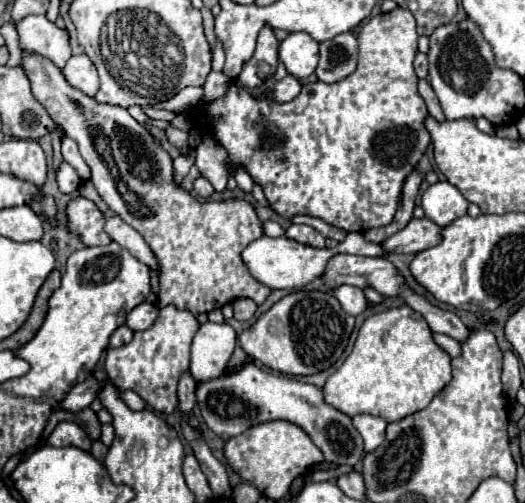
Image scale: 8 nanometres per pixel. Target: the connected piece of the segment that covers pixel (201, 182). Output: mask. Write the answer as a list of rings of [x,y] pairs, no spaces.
[[[202,176],[194,182],[194,190],[196,190],[196,194],[198,194],[200,198],[204,198],[204,200],[208,200],[208,198],[212,196],[212,192],[214,192],[212,184],[210,184],[206,178],[202,178]]]

